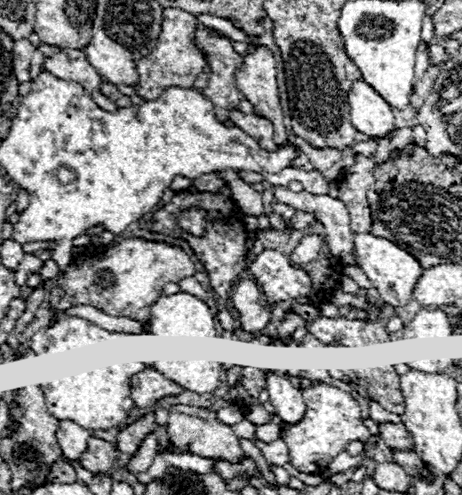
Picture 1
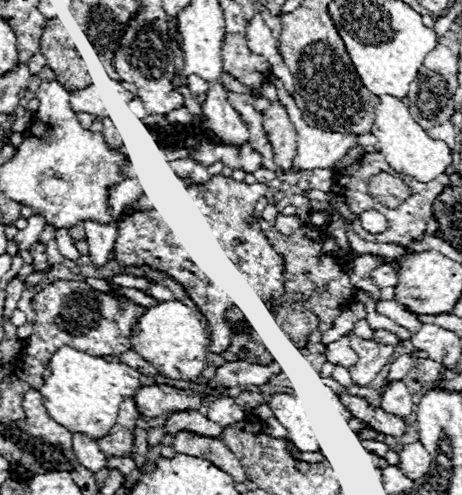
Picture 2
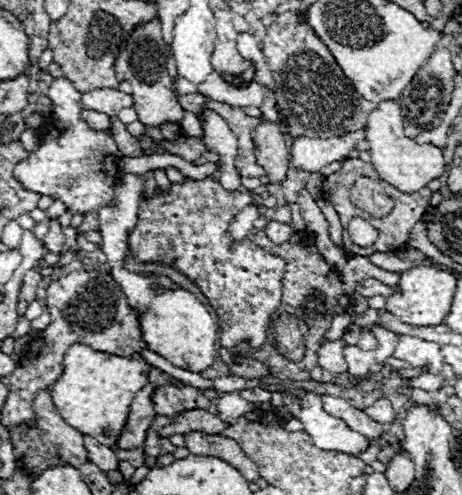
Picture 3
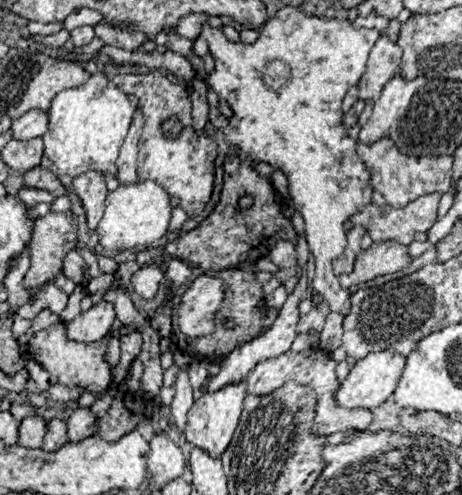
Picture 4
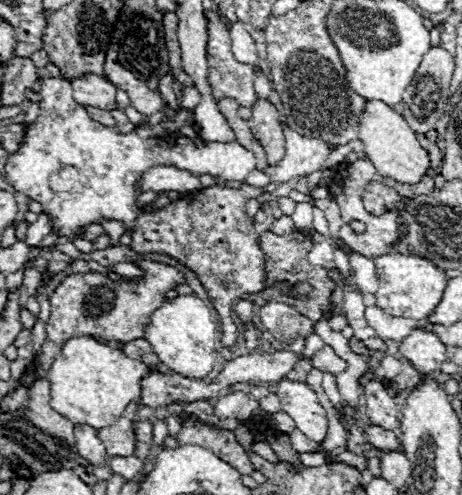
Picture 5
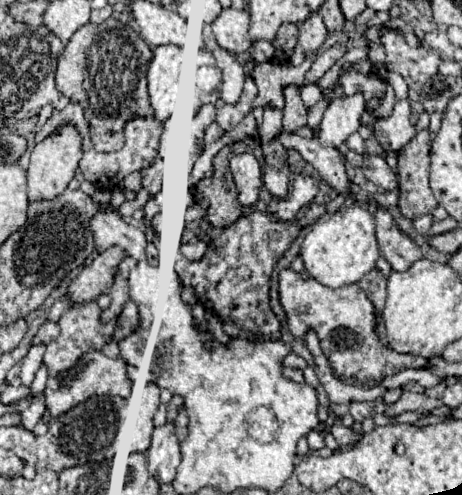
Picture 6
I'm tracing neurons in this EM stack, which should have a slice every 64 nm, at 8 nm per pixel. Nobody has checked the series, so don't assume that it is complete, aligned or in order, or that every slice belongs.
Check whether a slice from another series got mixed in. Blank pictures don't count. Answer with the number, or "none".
none

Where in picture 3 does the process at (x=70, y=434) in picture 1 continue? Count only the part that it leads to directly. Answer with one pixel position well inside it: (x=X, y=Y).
(x=106, y=459)

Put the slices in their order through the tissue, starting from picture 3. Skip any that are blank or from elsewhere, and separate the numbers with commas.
3, 2, 5, 6, 4, 1

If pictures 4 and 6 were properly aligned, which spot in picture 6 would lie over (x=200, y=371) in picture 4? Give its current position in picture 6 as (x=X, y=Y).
(x=225, y=125)

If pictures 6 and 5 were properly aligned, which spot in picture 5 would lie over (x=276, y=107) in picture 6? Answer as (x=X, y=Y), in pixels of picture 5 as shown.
(x=338, y=347)

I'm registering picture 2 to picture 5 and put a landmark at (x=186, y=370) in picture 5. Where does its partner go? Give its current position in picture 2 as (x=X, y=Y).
(x=175, y=376)

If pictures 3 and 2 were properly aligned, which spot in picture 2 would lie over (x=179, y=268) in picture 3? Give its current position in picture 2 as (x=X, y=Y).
(x=164, y=276)

